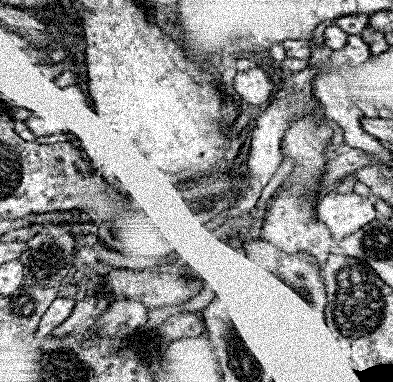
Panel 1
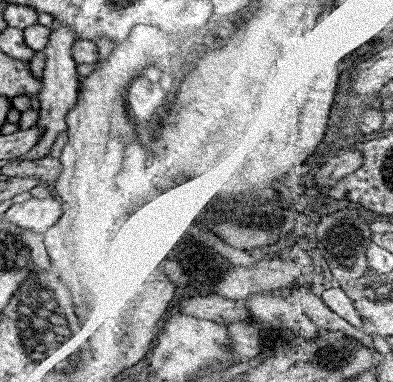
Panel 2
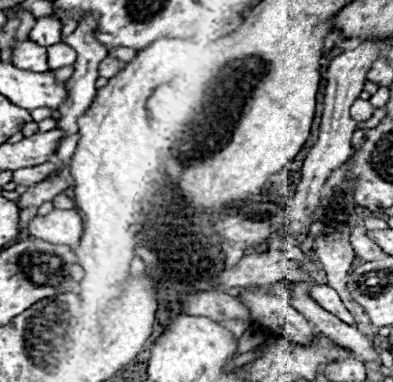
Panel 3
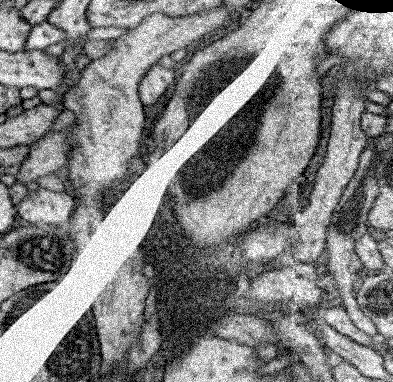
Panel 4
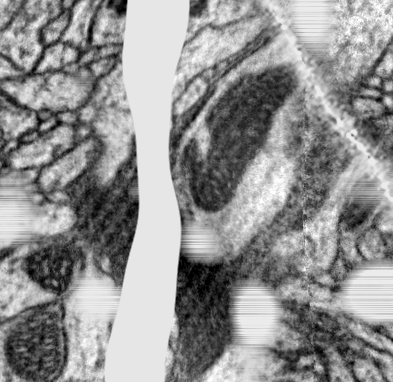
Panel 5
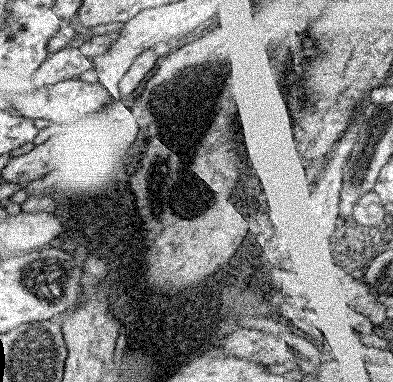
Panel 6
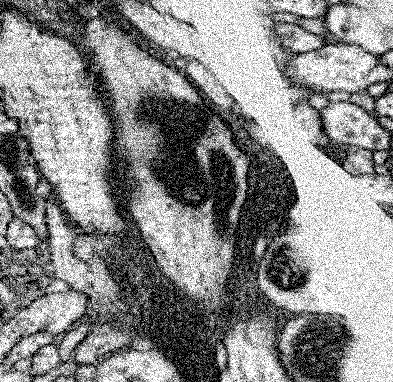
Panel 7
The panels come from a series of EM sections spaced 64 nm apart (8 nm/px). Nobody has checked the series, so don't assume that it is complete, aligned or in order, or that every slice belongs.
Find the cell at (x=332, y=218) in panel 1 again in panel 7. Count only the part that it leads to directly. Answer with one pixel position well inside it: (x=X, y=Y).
(x=381, y=191)

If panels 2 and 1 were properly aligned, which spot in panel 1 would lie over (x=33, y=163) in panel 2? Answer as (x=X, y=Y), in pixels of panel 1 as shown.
(x=360, y=148)

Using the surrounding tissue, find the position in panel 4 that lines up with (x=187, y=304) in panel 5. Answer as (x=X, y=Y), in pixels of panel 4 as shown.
(x=169, y=305)

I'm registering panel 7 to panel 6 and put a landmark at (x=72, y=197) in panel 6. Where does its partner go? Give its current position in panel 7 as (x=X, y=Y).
(x=287, y=182)

